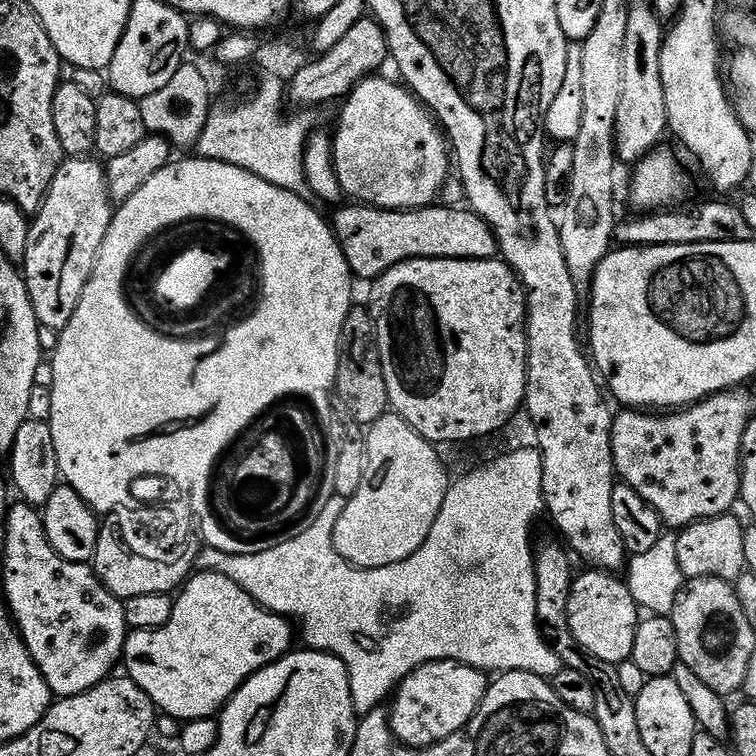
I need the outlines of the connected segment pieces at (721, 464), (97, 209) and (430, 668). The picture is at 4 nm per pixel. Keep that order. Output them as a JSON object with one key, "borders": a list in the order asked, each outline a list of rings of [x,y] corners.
{"borders":[[[[747,387],[714,392],[695,404],[675,410],[637,410],[625,407],[612,418],[612,467],[623,483],[638,492],[656,511],[661,525],[679,530],[695,520],[729,511],[740,494],[740,443],[748,421],[753,419],[752,396]]],[[[83,154],[61,159],[58,170],[28,225],[22,275],[30,306],[36,315],[36,323],[45,329],[48,327],[59,330],[66,326],[66,322],[70,322],[70,314],[74,314],[74,306],[78,306],[78,298],[90,278],[96,264],[96,255],[102,246],[102,238],[112,221],[114,208],[108,199],[103,163],[99,159],[96,161],[87,160],[88,158]]],[[[431,660],[420,664],[410,669],[391,693],[392,709],[388,712],[387,727],[395,734],[399,743],[407,744],[409,748],[427,748],[457,732],[476,713],[476,707],[482,702],[489,683],[489,677],[481,669],[469,664],[459,664],[456,660]]]]}

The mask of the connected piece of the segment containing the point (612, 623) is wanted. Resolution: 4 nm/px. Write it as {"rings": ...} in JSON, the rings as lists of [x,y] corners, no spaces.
{"rings":[[[589,567],[588,572],[577,571],[572,577],[570,598],[566,602],[566,622],[570,626],[570,634],[594,658],[602,658],[602,662],[618,665],[629,659],[634,646],[634,630],[638,619],[638,609],[630,594],[627,583],[620,580],[619,575],[608,570]]]}

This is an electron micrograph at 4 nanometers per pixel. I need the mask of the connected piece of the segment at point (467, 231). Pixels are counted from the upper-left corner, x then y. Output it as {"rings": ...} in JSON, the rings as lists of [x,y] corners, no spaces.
{"rings":[[[441,202],[423,208],[376,208],[357,203],[354,223],[360,228],[356,240],[348,240],[348,252],[360,256],[356,260],[357,277],[375,278],[390,266],[410,258],[470,258],[490,260],[497,255],[496,239],[490,226],[467,206],[447,208]]]}

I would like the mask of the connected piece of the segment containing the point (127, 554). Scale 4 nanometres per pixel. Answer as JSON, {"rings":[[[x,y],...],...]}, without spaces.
{"rings":[[[115,523],[100,524],[100,533],[94,546],[94,554],[90,561],[96,571],[96,577],[110,590],[110,594],[119,596],[121,600],[130,598],[134,594],[154,594],[155,592],[171,593],[183,585],[190,569],[195,565],[197,549],[187,546],[182,558],[168,561],[147,559],[144,555],[134,554],[129,543],[123,538],[123,532]]]}

